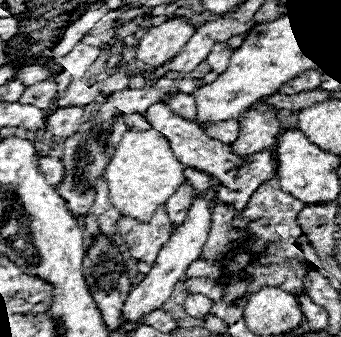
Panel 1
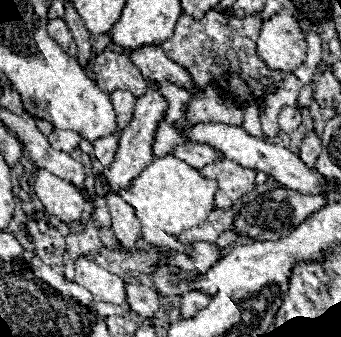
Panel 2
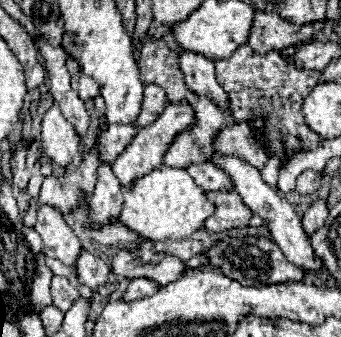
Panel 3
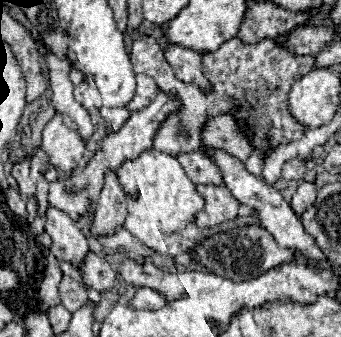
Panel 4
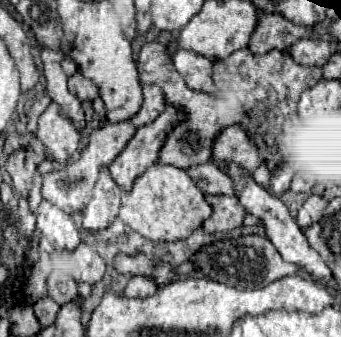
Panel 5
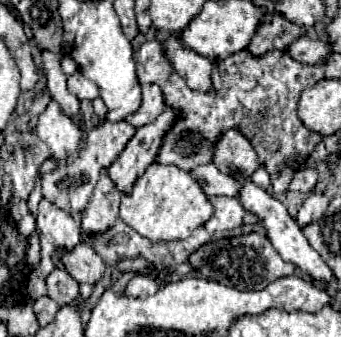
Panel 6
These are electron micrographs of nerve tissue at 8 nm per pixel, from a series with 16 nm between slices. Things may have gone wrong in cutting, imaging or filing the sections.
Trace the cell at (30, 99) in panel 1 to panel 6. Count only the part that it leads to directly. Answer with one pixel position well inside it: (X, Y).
(62, 287)

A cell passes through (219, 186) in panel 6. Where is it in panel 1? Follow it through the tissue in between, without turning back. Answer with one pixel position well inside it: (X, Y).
(178, 203)

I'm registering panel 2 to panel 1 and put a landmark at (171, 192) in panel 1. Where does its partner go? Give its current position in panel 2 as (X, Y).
(182, 165)

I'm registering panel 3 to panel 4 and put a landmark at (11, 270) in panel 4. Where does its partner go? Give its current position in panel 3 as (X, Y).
(2, 271)

